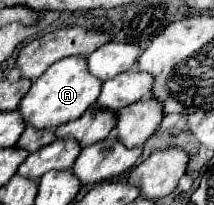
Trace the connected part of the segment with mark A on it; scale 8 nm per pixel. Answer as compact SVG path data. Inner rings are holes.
M85 56L63 58L63 60L55 62L53 66L49 66L49 70L33 82L31 90L21 100L19 110L25 118L25 122L33 128L57 128L59 124L79 118L87 108L91 108L97 102L101 84L103 82L89 72Z

